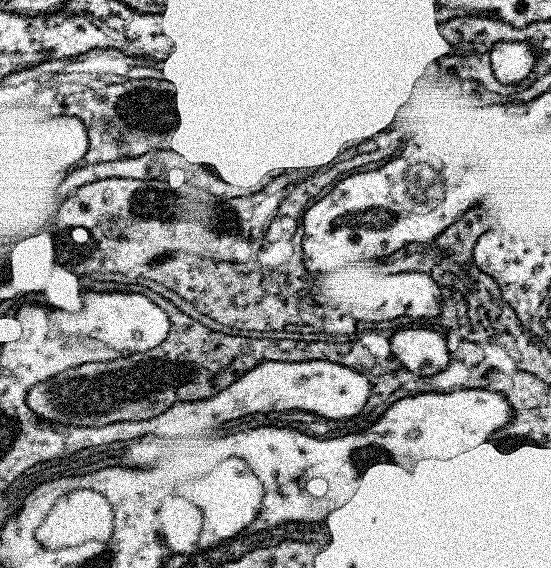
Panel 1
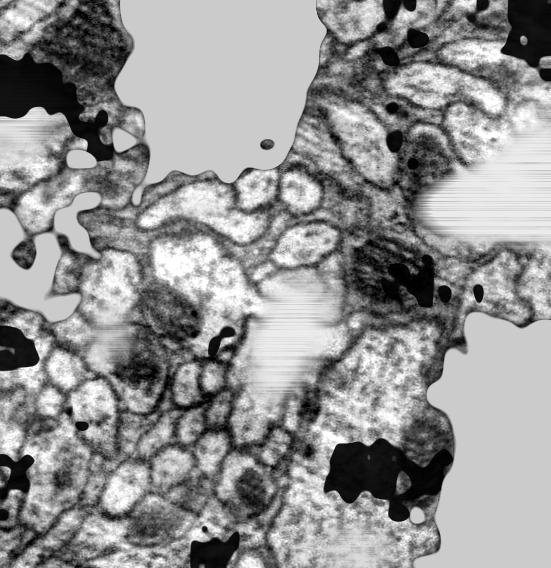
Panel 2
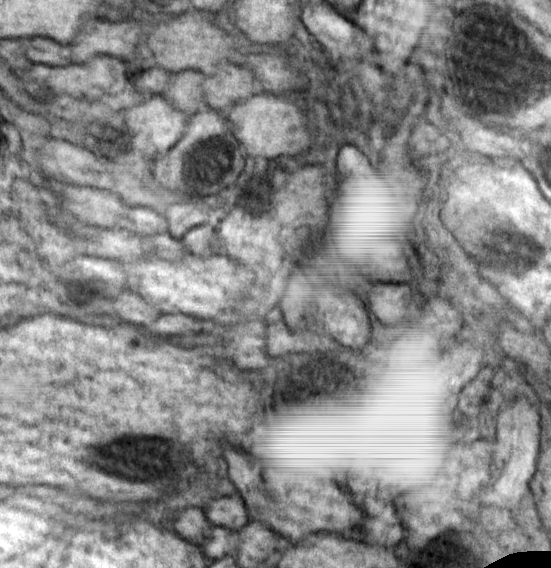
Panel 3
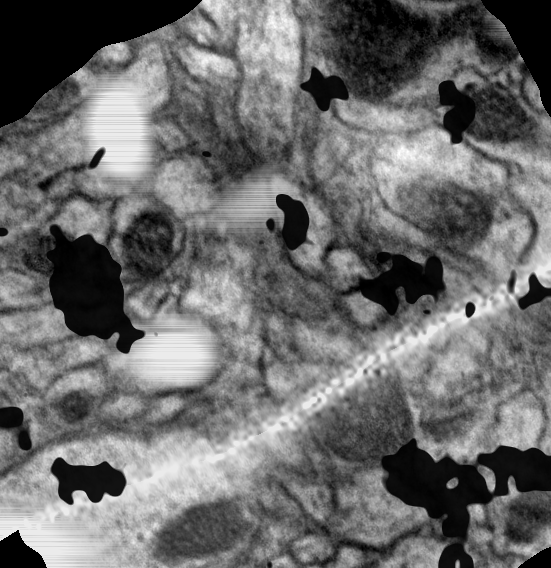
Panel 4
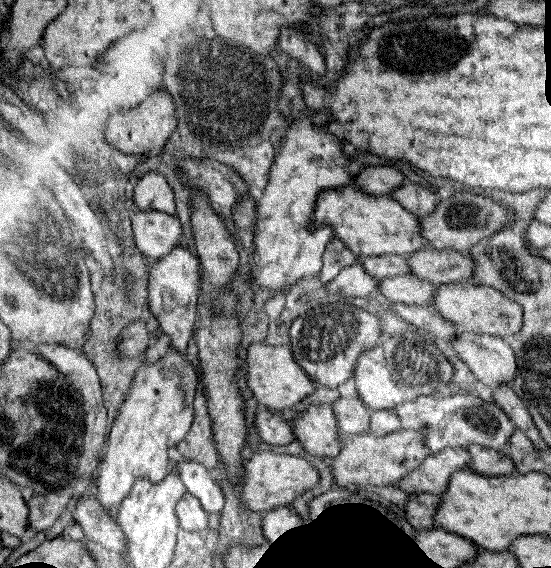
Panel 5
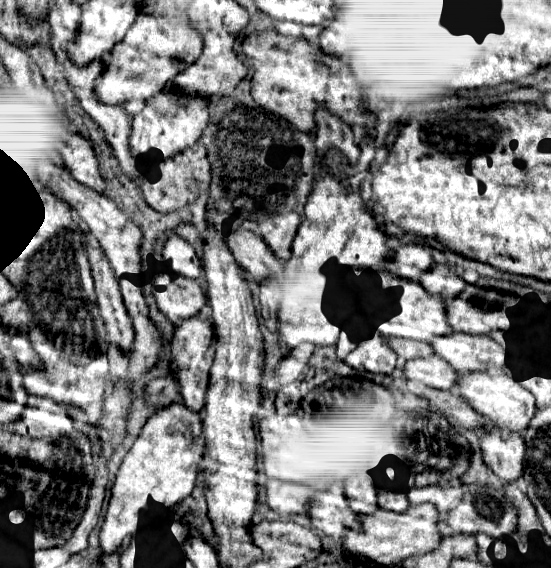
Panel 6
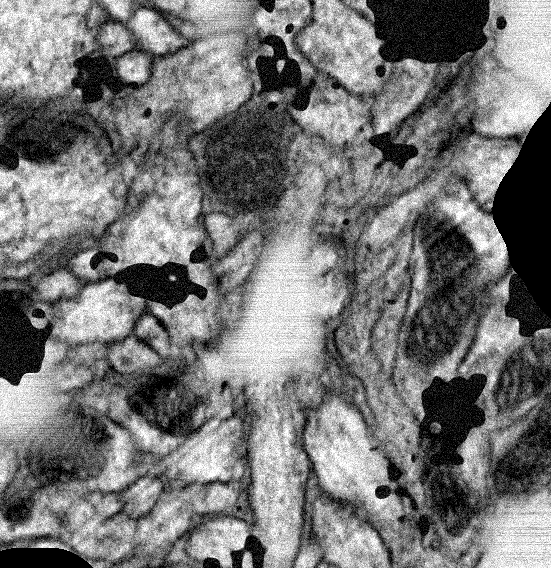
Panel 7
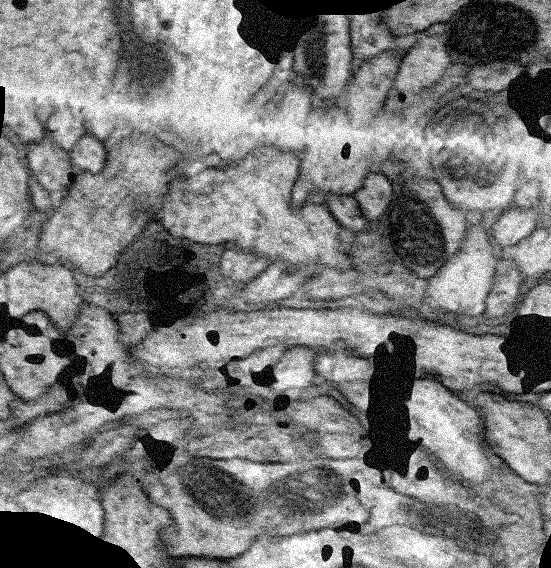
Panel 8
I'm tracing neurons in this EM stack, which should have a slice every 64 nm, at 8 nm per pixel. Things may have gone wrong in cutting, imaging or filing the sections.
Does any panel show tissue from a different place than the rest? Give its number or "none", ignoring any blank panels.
1

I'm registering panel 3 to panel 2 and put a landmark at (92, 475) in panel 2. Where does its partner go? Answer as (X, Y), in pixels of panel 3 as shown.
(91, 130)

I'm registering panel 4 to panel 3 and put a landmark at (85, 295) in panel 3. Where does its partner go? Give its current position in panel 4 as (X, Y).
(82, 406)

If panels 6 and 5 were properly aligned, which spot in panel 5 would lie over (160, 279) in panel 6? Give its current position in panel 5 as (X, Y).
(141, 220)

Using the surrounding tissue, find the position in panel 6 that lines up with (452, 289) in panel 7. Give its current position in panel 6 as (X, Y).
(55, 293)

